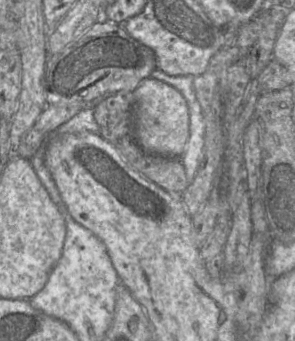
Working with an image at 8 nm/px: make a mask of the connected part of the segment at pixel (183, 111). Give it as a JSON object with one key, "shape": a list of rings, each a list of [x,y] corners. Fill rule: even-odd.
{"shape":[[[152,78],[143,80],[133,94],[134,129],[138,145],[148,154],[180,159],[189,137],[189,111],[182,94]]]}

